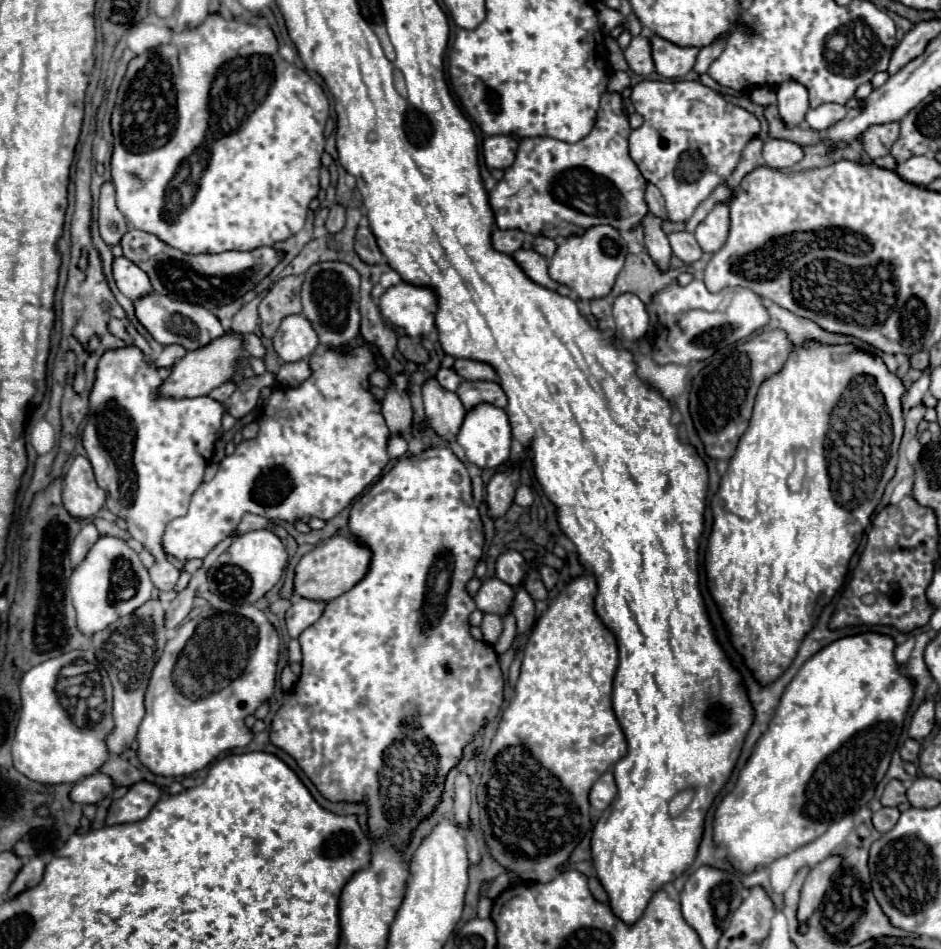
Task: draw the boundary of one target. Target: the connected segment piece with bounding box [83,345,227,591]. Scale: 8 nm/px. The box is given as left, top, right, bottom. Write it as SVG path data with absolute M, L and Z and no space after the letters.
M127 345L121 349L109 349L97 363L97 375L89 393L89 415L83 427L83 447L87 459L93 465L99 487L107 493L107 509L127 521L131 537L141 541L147 551L155 555L155 565L149 569L157 589L171 591L179 579L179 569L171 565L161 551L161 537L169 519L185 515L193 491L201 485L205 467L213 457L217 433L221 433L221 419L227 413L223 403L211 397L197 399L169 399L157 395L157 387L165 381L171 369L155 367L145 359L139 347Z

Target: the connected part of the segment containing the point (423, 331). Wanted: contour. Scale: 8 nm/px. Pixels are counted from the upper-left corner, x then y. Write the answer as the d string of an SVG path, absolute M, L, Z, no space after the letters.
M399 283L395 287L389 287L381 299L379 299L379 309L387 325L403 329L405 335L409 337L421 337L427 335L431 329L435 329L433 315L437 313L437 295L429 291L429 287L413 287L411 283Z

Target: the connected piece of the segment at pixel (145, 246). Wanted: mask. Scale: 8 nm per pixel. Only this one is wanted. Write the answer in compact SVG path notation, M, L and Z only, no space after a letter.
M129 227L121 239L121 249L127 259L131 259L137 267L141 267L153 285L155 293L167 295L177 301L197 303L207 309L217 305L231 303L239 299L245 291L255 287L271 269L281 261L281 253L269 247L261 247L255 251L225 251L215 255L187 255L181 253L151 233Z

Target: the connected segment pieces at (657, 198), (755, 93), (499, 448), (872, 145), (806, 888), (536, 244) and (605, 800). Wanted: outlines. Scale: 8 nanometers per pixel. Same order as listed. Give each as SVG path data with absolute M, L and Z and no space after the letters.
M647 183L645 201L647 201L649 211L651 211L653 215L657 215L663 223L667 223L667 221L669 221L669 215L667 215L667 211L665 211L665 201L663 201L663 195L661 195L661 193L659 193L659 189L657 189L655 185L651 185L651 183Z
M753 87L749 91L749 99L759 103L759 105L771 105L771 103L777 101L775 89L771 89L771 87Z
M479 403L473 411L467 411L461 431L457 435L459 447L465 451L465 459L479 469L497 469L509 459L511 451L511 425L503 409L489 407L489 403Z
M899 121L897 123L883 123L877 127L869 127L869 131L865 131L863 135L863 143L865 143L865 151L877 159L889 153L891 145L895 143L897 135L899 135Z
M827 857L825 861L811 867L811 871L805 879L805 885L801 889L801 901L799 901L799 907L797 907L799 931L805 931L807 921L813 915L813 911L819 907L819 903L821 903L825 891L827 891L829 879L831 879L833 871L839 867L839 863L841 863L839 857Z
M539 235L539 237L535 237L535 241L533 241L533 249L535 249L539 255L551 259L551 257L555 255L555 251L557 251L557 243L555 243L553 239L549 239L549 237Z
M607 771L595 781L595 785L589 793L589 803L593 809L605 811L609 807L609 803L615 799L615 793L617 793L617 785L615 785L613 773Z

